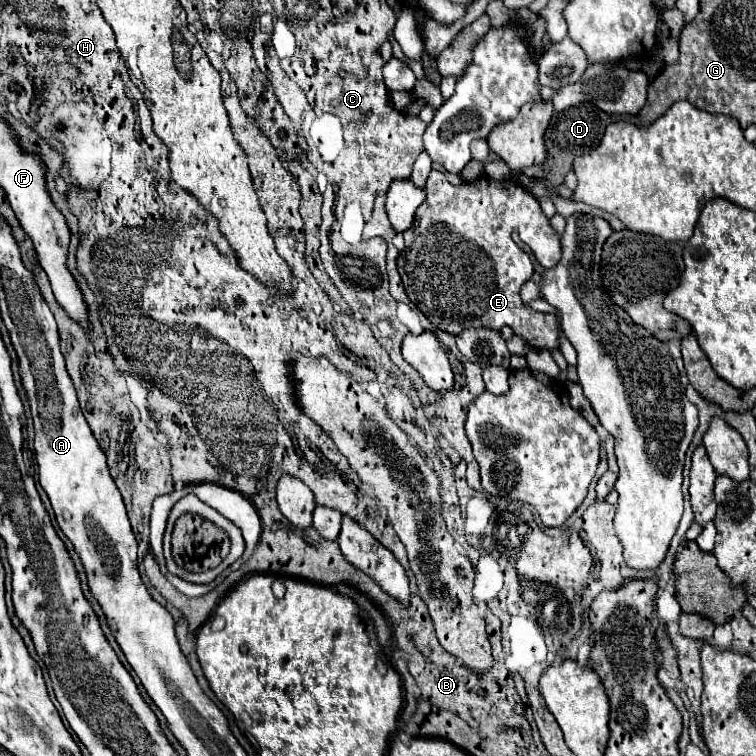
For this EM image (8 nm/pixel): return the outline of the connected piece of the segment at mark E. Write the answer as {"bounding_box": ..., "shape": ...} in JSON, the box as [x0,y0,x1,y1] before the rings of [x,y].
{"bounding_box":[397,170,561,350],"shape":[[[431,170],[425,192],[427,198],[419,206],[413,226],[403,234],[405,250],[397,258],[397,268],[409,300],[427,316],[435,328],[443,332],[457,336],[467,328],[499,330],[501,326],[509,326],[517,336],[527,340],[531,348],[557,350],[559,318],[555,314],[535,312],[519,298],[519,288],[533,274],[533,262],[531,256],[513,242],[513,230],[519,232],[521,242],[529,246],[535,260],[541,260],[543,268],[553,268],[561,258],[559,234],[549,226],[537,198],[515,180],[493,180],[481,176],[473,182],[453,186],[445,180],[443,172],[437,170]]]}

